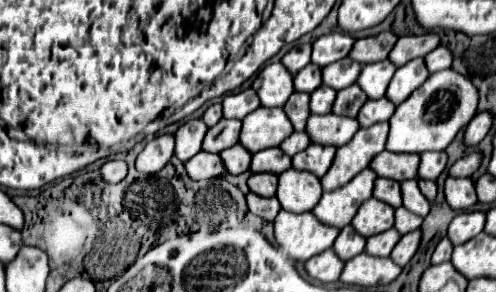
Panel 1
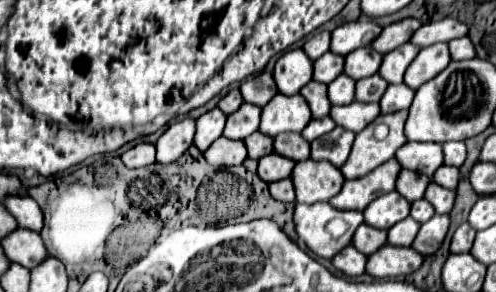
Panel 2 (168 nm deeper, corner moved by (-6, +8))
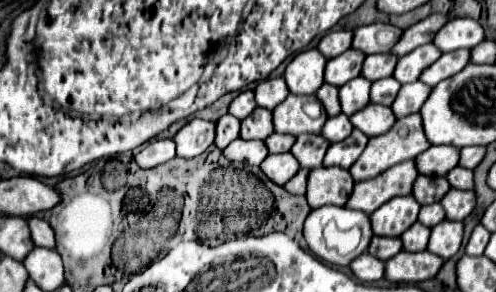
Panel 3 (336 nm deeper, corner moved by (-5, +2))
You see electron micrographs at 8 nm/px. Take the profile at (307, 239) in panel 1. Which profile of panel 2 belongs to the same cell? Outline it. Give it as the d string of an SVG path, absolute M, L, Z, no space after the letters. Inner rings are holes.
M328 202L296 204L294 208L294 230L298 238L306 244L308 250L312 250L320 258L332 258L346 244L350 244L352 232L362 222L364 222L362 212L358 210L340 212L340 210L334 210ZM332 220L340 220L342 224L348 224L348 230L340 238L334 238L326 230L326 226Z

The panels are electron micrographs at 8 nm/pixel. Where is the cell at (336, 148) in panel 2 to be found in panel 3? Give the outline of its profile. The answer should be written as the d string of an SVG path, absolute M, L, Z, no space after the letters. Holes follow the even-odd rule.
M353 130L353 134L349 138L345 138L343 142L331 144L331 148L325 154L323 166L341 166L341 168L349 168L353 166L353 162L361 156L361 152L365 150L369 142L369 136L361 134L361 130Z

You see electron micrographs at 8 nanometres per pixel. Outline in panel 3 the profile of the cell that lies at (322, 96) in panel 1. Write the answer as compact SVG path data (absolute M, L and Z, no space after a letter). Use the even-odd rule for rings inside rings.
M357 76L357 78L349 80L347 84L343 84L339 88L339 98L341 98L343 114L351 116L357 110L365 108L371 102L369 100L369 90L371 90L371 80L367 80L365 76Z

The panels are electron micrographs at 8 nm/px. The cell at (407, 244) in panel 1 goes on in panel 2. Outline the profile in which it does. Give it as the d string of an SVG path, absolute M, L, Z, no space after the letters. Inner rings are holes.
M434 214L428 222L424 222L424 224L420 226L418 236L414 238L412 248L414 248L416 252L422 252L422 256L434 254L434 252L440 248L442 240L444 240L444 236L446 236L446 232L448 232L448 226L450 226L450 218L448 218L448 216L438 216L438 214Z

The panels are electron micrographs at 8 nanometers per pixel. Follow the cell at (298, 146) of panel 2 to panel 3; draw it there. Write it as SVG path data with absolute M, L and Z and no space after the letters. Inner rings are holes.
M301 134L297 136L297 142L291 152L303 168L319 168L323 166L323 156L329 146L331 142L321 134Z

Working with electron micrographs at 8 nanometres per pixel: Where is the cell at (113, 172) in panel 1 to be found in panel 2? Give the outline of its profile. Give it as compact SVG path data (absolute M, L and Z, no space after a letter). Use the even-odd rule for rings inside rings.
M142 142L142 144L136 144L134 148L126 150L120 160L124 162L126 168L142 168L142 166L148 166L148 164L154 164L154 154L156 154L156 148L154 144L148 144L148 142Z

